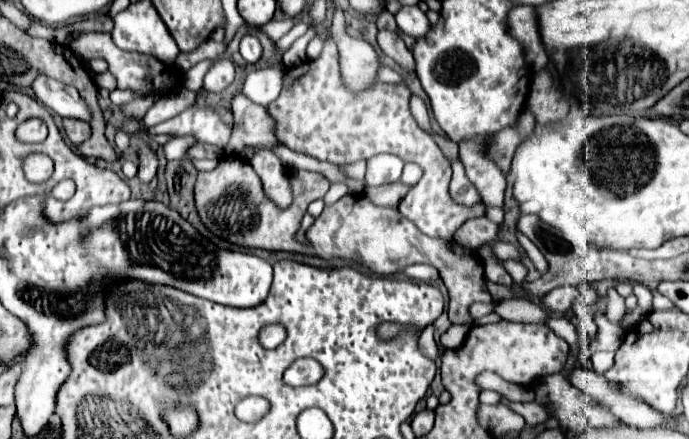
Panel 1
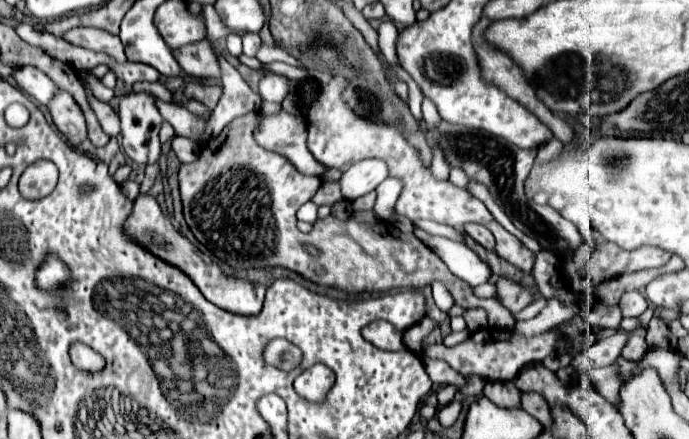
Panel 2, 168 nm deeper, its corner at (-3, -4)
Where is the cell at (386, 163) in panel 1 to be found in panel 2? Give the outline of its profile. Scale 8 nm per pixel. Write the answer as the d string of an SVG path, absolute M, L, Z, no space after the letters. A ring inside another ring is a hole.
M363 159L353 163L339 179L341 195L347 201L373 191L383 179L387 179L387 163L381 159Z

